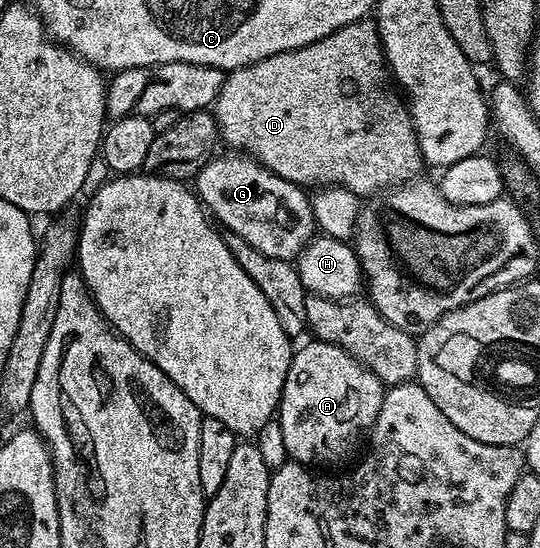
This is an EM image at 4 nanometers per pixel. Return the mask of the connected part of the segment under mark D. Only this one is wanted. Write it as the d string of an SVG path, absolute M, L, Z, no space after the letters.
M364 18L353 22L349 26L341 26L341 30L337 30L333 34L329 34L325 38L321 38L317 42L313 42L309 46L304 48L298 48L297 50L289 50L288 52L282 52L281 54L273 54L269 58L261 58L261 62L253 62L249 66L241 66L240 68L230 69L224 75L223 85L221 90L217 94L213 105L213 111L215 113L215 121L219 127L219 134L224 145L228 144L228 149L238 150L240 153L246 154L251 157L252 160L257 160L259 163L263 164L266 168L269 169L273 174L277 174L281 178L285 178L289 182L300 186L308 186L307 184L315 184L311 186L342 186L350 190L350 192L355 192L359 195L360 198L370 197L376 192L382 192L384 188L394 188L396 184L406 184L408 180L414 180L420 175L419 172L425 168L425 163L423 161L423 155L419 149L419 136L415 133L415 125L411 122L411 114L408 108L408 105L404 103L401 99L400 93L396 91L393 87L393 77L387 66L387 59L383 56L383 47L379 44L379 30L375 27L375 21L371 18Z

